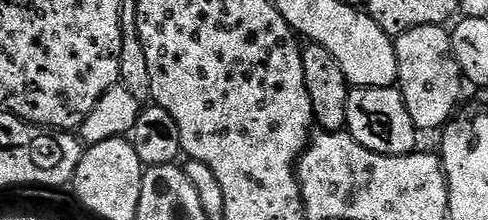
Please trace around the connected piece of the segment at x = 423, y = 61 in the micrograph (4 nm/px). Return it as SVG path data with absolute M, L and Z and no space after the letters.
M444 25L414 27L395 38L396 58L398 59L398 88L410 111L410 119L417 130L443 130L457 112L460 92L466 89L466 82L460 75L458 59L454 59L452 34Z

